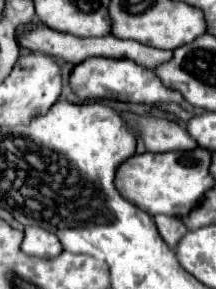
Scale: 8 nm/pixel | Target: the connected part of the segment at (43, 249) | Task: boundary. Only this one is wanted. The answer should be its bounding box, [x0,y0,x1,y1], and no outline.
[21,228,63,258]

